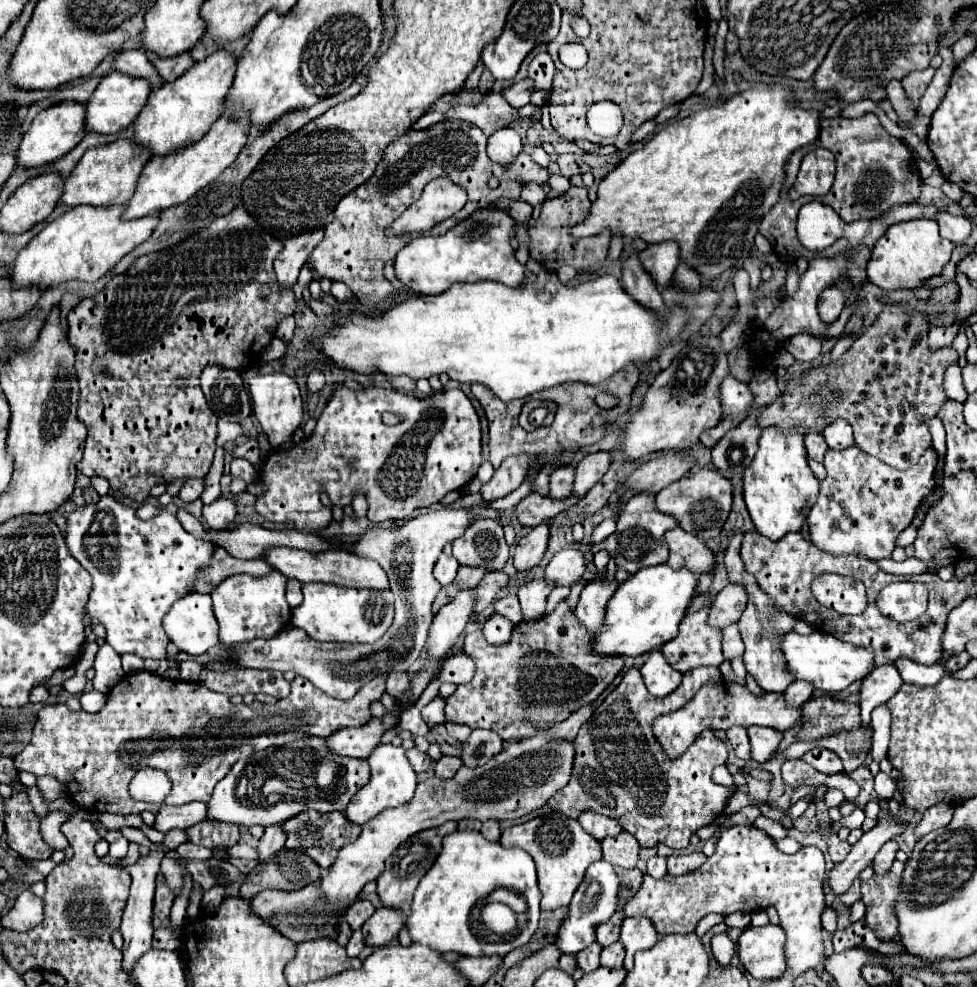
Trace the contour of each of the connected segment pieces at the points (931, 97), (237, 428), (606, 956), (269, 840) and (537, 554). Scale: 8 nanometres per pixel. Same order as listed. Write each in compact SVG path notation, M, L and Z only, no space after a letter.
M938 48L938 54L942 56L944 64L936 70L936 76L932 78L932 82L930 82L928 90L924 92L924 96L920 98L920 110L918 110L918 116L932 116L932 112L938 108L938 104L940 104L942 98L946 96L948 82L950 82L952 72L954 72L952 50L950 50L950 48Z
M220 420L220 422L218 422L218 436L216 436L216 444L218 444L218 446L224 446L226 442L232 442L232 440L236 440L236 438L242 436L242 434L244 434L244 430L242 430L240 424Z
M620 942L602 948L600 966L604 966L604 968L622 968L622 960L624 960L624 948L622 948Z
M268 826L264 830L264 836L258 840L258 858L256 862L262 862L262 860L268 860L270 856L274 856L280 848L284 848L284 842L286 842L286 834L282 828L278 826Z
M544 520L542 524L534 526L526 536L522 536L514 548L514 566L518 570L530 570L532 566L538 566L550 538L550 524L552 520Z

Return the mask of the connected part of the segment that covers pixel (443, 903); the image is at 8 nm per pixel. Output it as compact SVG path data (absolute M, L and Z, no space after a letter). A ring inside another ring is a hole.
M452 832L444 836L442 854L420 880L412 912L406 916L406 930L414 942L426 944L438 952L458 952L462 956L504 956L510 950L524 946L538 928L540 890L536 882L534 860L520 848L502 848L498 842L488 842L480 832ZM496 888L508 888L526 900L526 912L518 914L518 926L502 936L500 942L486 942L470 930L472 908L490 896Z

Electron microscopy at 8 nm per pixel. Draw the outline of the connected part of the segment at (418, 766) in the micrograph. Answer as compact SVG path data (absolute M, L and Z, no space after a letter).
M410 748L406 750L406 756L410 760L410 764L414 766L414 770L420 774L420 772L426 772L430 765L433 764L433 760L426 752L420 752L418 748Z

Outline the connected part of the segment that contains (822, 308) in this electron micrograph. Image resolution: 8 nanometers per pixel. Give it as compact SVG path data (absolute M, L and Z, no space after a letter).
M828 286L828 288L822 292L820 300L818 300L820 318L822 318L824 322L828 322L828 324L834 322L834 320L840 316L840 312L844 310L844 306L846 306L844 290L838 288L838 286Z

